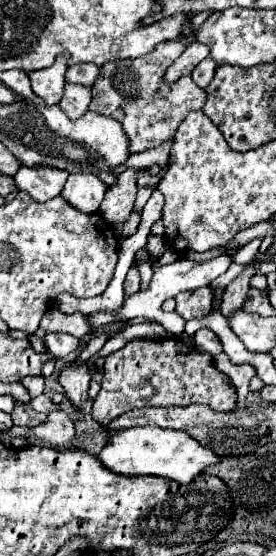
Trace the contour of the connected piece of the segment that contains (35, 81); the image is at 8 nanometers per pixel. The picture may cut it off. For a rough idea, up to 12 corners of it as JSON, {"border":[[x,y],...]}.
{"border":[[67,58],[29,74],[31,88],[49,106],[65,92]]}

